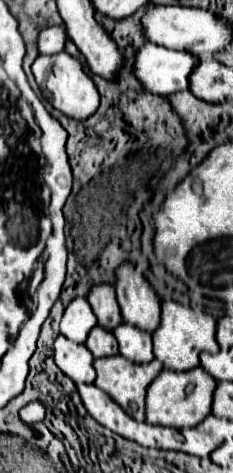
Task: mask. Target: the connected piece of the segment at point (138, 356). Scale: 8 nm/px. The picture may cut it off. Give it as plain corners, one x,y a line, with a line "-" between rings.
121,323
115,327
113,335
119,341
119,353
135,363
149,363
153,359
153,343
151,333
131,327
129,323

